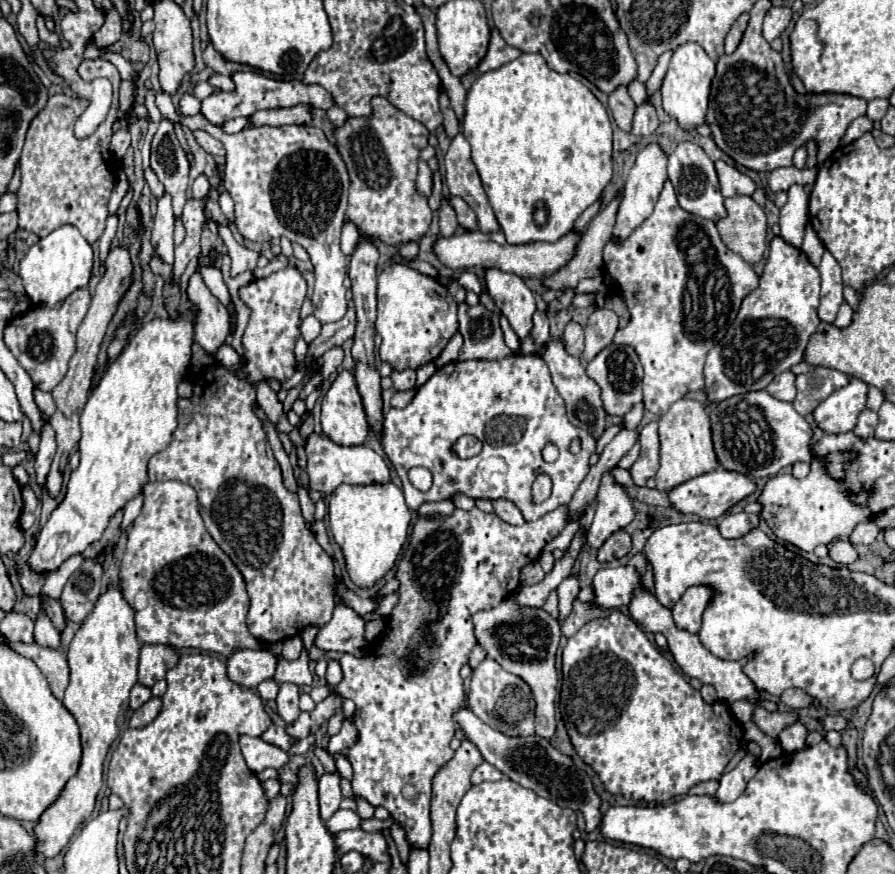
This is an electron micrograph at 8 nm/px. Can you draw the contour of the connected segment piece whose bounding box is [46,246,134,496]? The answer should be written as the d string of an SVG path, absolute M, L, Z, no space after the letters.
M126 246L110 248L106 260L104 260L104 266L106 266L106 272L104 272L102 280L98 282L98 286L96 286L96 290L94 290L94 294L92 294L90 310L88 310L84 322L82 322L80 328L78 328L78 336L76 336L78 350L76 350L76 354L74 354L72 360L70 360L70 370L66 372L64 380L52 390L52 396L54 396L54 402L56 402L56 412L54 412L54 416L50 418L50 424L52 424L54 430L56 430L56 442L58 442L58 452L56 452L56 456L54 456L54 462L52 462L52 468L50 468L50 472L48 472L48 480L46 480L46 486L48 486L48 490L50 490L52 496L56 496L56 494L60 492L60 486L62 486L62 472L64 472L64 468L66 468L68 456L70 456L72 448L74 448L74 446L78 444L78 440L80 440L80 424L78 424L78 418L80 418L80 410L84 408L84 404L86 404L86 400L88 400L88 392L90 392L90 386L92 386L92 376L94 376L94 368L96 368L96 360L98 360L98 352L100 352L100 346L102 346L106 328L108 328L110 320L114 318L120 300L124 298L124 294L126 294L128 288L132 286L134 270L132 270L132 258L130 258L130 252L128 252Z

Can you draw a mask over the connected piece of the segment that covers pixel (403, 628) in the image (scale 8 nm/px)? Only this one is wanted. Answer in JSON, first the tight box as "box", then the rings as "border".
{"box":[336,506,566,848],"border":[[[560,506],[544,514],[540,520],[526,522],[522,526],[506,524],[496,514],[486,514],[478,508],[470,512],[456,510],[450,518],[418,516],[396,572],[396,578],[400,580],[400,600],[388,618],[382,640],[364,658],[356,658],[352,654],[344,654],[340,658],[344,678],[336,686],[336,692],[356,704],[352,720],[358,728],[358,742],[348,752],[348,760],[354,768],[354,796],[368,800],[374,808],[384,806],[390,816],[406,828],[410,846],[428,848],[432,836],[432,778],[454,756],[450,740],[454,738],[456,722],[452,716],[464,706],[466,696],[460,668],[468,662],[468,656],[476,646],[472,616],[480,610],[494,608],[506,596],[514,594],[520,586],[520,570],[528,562],[538,560],[542,546],[564,530],[566,520],[566,506]]]}

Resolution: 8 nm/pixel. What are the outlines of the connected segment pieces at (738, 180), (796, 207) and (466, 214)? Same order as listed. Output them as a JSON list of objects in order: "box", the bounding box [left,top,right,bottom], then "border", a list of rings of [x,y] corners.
[{"box":[716,160,756,198],"border":[[[718,160],[716,162],[716,172],[718,172],[718,178],[720,178],[720,188],[722,188],[724,198],[752,196],[754,194],[754,190],[756,190],[754,180],[750,180],[742,172],[738,172],[734,166]]]},{"box":[780,186,808,248],"border":[[[792,186],[788,190],[788,202],[780,210],[780,236],[794,248],[802,246],[804,226],[808,222],[808,194],[802,186]]]},{"box":[450,196,478,230],"border":[[[450,196],[450,204],[452,204],[452,208],[454,208],[456,214],[458,214],[460,226],[464,226],[466,230],[476,230],[476,228],[478,228],[476,214],[472,212],[472,208],[470,208],[464,200],[460,200],[460,196]]]}]

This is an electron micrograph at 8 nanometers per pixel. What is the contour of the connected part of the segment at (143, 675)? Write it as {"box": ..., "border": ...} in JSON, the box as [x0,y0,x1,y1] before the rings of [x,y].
{"box":[138,644,178,686],"border":[[[144,644],[140,652],[138,682],[152,686],[156,680],[162,680],[164,674],[178,664],[178,650],[168,644]]]}

